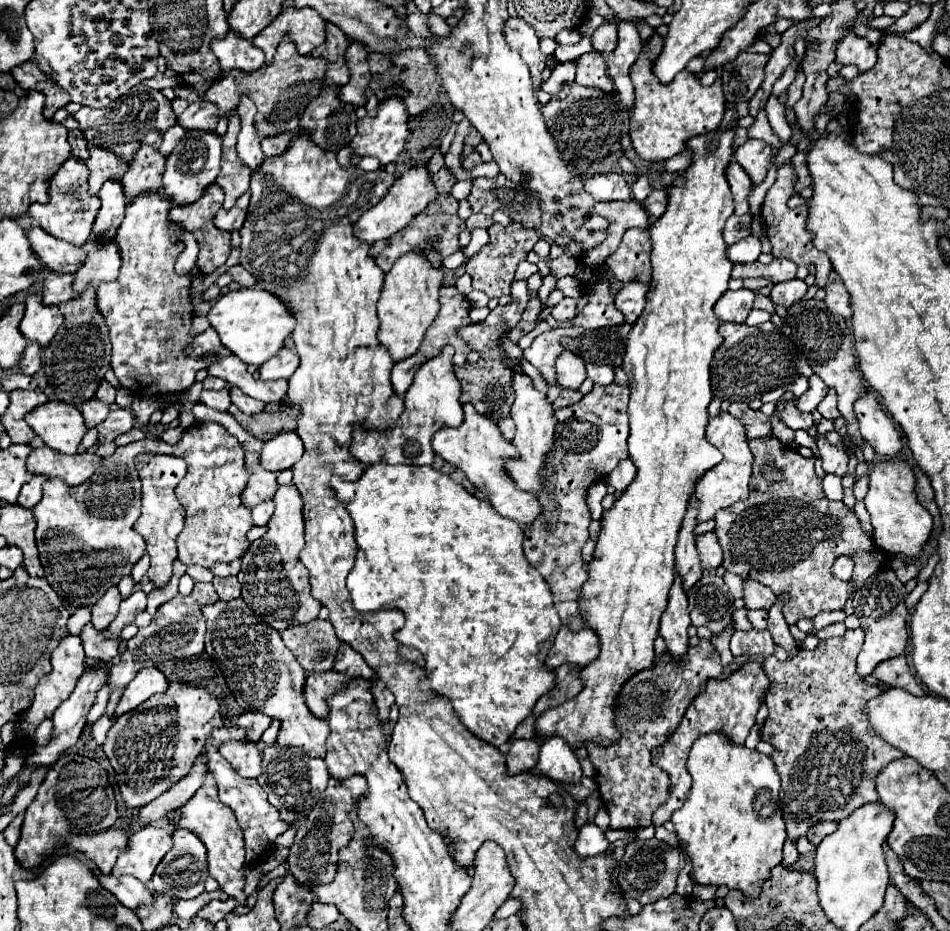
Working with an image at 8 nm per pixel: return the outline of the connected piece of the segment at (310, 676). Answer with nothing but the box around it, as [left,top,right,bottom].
[303,669,349,717]

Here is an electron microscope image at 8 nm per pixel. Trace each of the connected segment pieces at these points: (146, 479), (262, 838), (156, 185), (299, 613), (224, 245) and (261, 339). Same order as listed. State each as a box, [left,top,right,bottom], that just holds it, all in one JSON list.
[[135,453,187,587],[205,747,287,867],[121,145,165,199],[237,485,321,631],[169,183,231,275],[207,289,295,367]]

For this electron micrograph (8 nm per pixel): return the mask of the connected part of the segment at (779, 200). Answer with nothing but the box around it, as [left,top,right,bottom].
[761,161,831,287]

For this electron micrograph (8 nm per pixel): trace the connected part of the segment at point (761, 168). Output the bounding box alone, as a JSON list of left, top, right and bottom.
[735,139,771,185]

